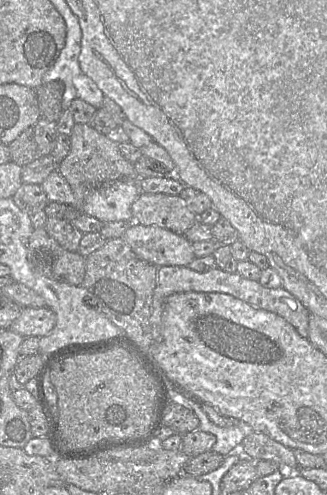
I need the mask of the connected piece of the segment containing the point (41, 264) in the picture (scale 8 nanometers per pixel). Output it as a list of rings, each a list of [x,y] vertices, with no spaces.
[[[36,226],[32,232],[27,258],[32,270],[39,275],[74,286],[82,285],[86,257],[64,249],[43,226]]]

